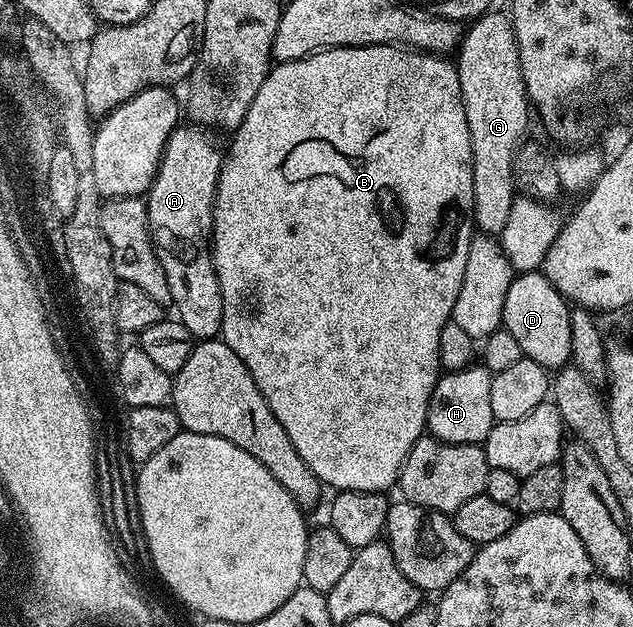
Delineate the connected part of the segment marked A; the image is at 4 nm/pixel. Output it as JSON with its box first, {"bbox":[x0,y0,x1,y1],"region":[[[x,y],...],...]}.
{"bbox":[147,121,223,340],"region":[[[192,121],[184,125],[178,125],[171,133],[171,137],[165,146],[165,152],[161,155],[161,164],[157,166],[157,176],[149,186],[147,192],[147,202],[149,205],[149,235],[153,239],[153,245],[157,248],[157,256],[163,265],[163,273],[167,273],[167,289],[171,289],[171,307],[175,309],[176,318],[185,328],[190,331],[194,340],[216,339],[221,333],[221,322],[223,321],[223,293],[219,289],[219,277],[213,268],[213,248],[211,246],[211,236],[213,233],[213,202],[217,196],[217,182],[221,176],[221,164],[223,162],[223,147],[217,144],[217,139],[212,135],[214,132],[208,126],[198,125]]]}

